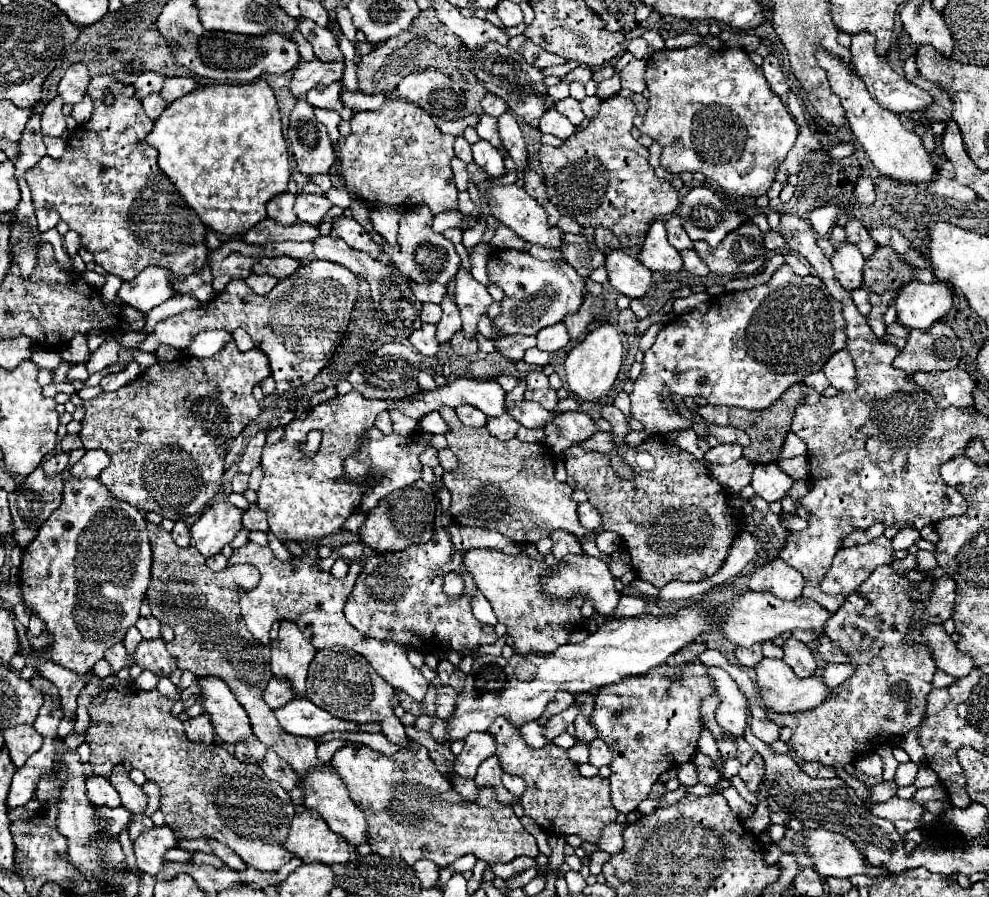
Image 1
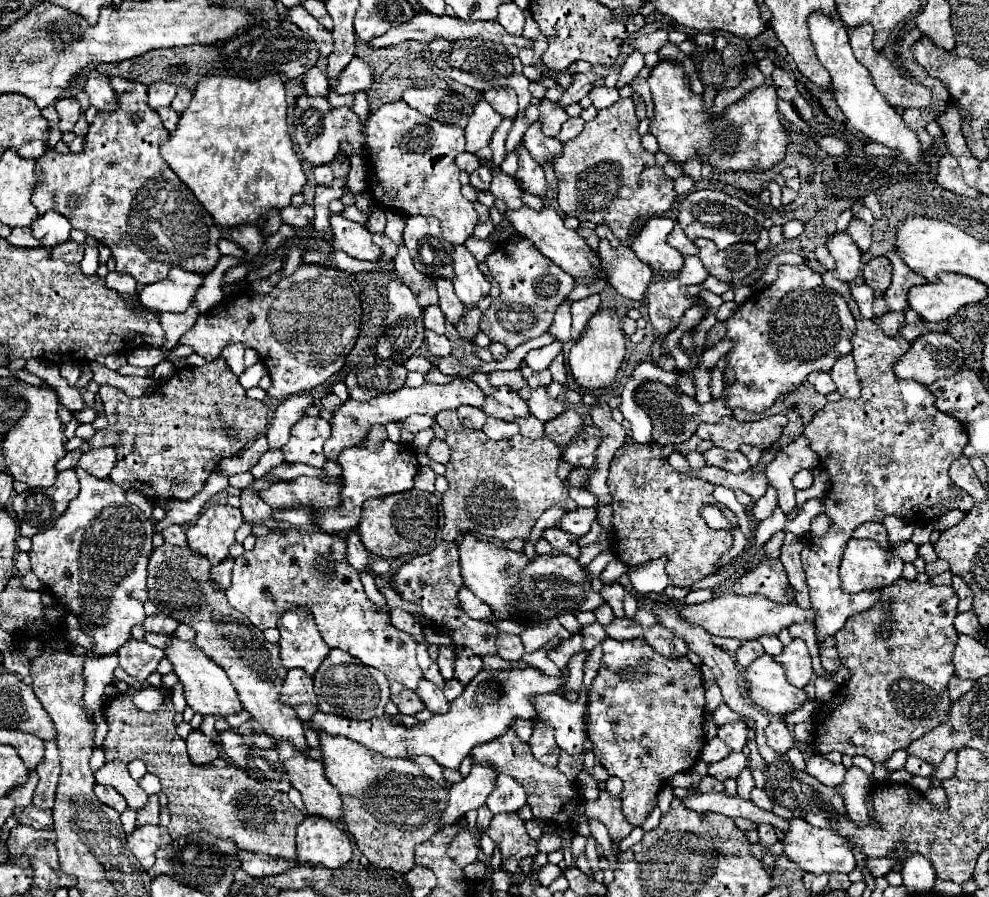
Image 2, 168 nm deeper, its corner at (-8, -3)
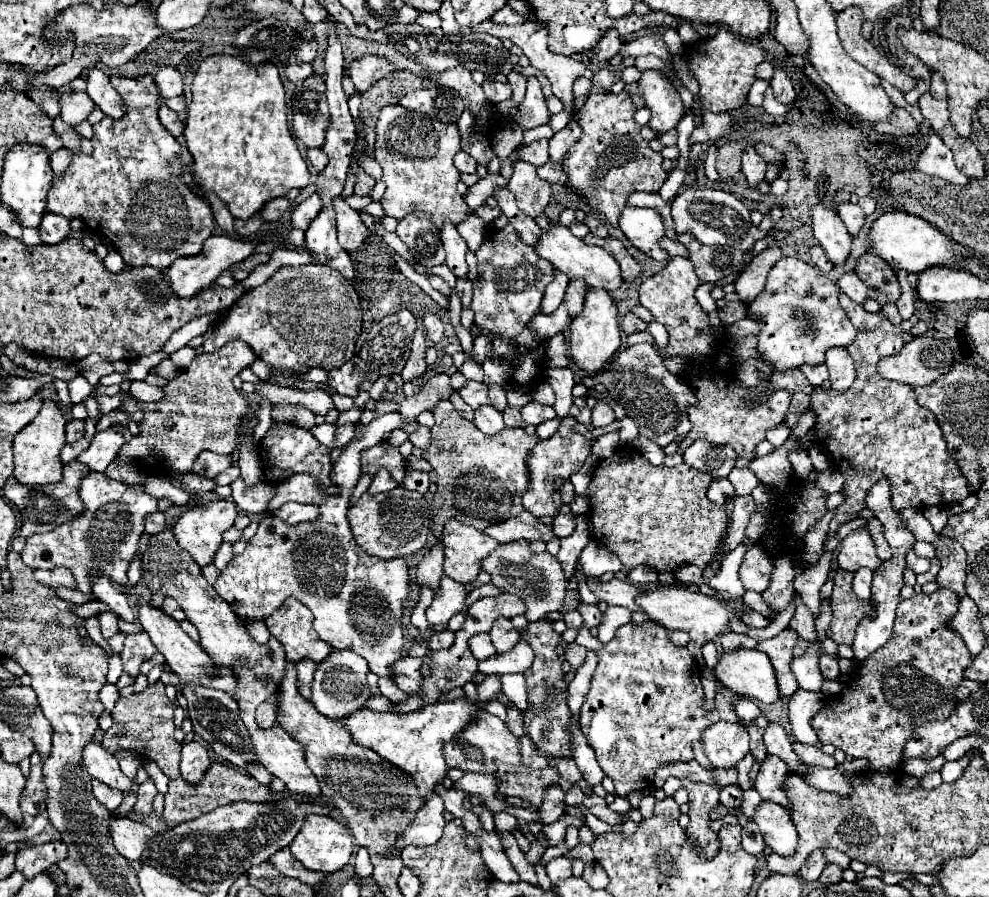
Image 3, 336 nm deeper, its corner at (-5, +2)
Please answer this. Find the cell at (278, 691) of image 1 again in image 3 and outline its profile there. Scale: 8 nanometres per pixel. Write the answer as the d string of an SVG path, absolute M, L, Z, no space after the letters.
M301 660L295 664L297 668L297 688L299 688L299 694L303 698L311 698L311 682L313 682L313 670L317 668L315 662L309 662L309 660Z

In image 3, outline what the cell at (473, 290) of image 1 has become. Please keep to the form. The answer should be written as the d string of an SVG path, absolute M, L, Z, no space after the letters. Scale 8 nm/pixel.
M445 222L443 230L441 230L441 242L443 242L445 252L447 252L445 264L451 268L451 272L455 274L455 278L467 278L467 272L469 272L469 266L465 262L467 244L459 236L457 228L451 222Z

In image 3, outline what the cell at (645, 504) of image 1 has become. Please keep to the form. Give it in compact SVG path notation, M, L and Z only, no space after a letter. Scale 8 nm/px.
M623 446L623 450L615 452L597 464L593 474L589 492L593 496L591 502L591 526L593 536L599 544L609 548L619 556L623 566L635 568L639 564L647 564L657 572L675 572L679 566L693 564L705 568L715 554L721 550L721 540L725 538L729 514L725 506L717 506L707 498L707 488L713 482L713 476L707 472L693 470L689 466L653 466L631 446Z

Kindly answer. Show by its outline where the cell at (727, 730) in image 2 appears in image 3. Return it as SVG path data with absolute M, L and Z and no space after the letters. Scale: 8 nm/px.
M717 722L709 726L701 740L705 754L713 766L733 768L749 754L749 734L737 722Z

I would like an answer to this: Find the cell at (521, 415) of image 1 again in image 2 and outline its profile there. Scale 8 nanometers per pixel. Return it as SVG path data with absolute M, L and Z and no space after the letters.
M498 387L492 395L486 395L482 411L490 417L502 419L502 421L516 421L518 417L528 417L526 403L518 397L516 391L508 387Z

